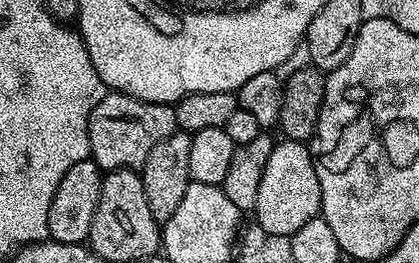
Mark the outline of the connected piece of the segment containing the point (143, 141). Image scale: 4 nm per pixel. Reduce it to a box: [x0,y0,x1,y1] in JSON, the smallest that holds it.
[88,91,177,173]

